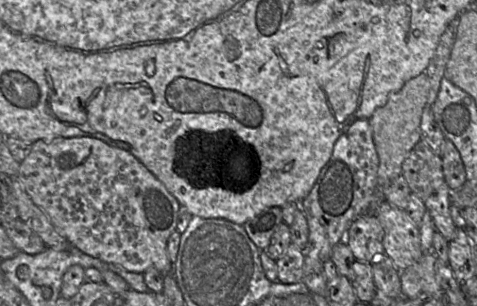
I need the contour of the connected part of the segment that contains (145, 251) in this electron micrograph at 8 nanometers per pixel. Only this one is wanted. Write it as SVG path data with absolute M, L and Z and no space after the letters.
M79 136L39 139L33 142L31 151L26 158L20 162L16 178L22 184L32 201L46 213L55 229L67 239L71 246L79 249L84 254L105 263L121 266L130 272L143 274L148 268L153 267L164 276L172 271L173 263L171 263L168 258L167 242L170 235L176 231L181 204L166 189L164 184L160 182L138 158L128 151L111 146L95 137Z

